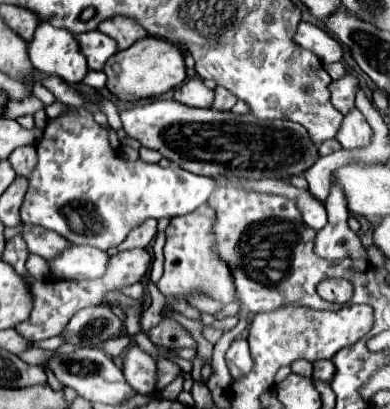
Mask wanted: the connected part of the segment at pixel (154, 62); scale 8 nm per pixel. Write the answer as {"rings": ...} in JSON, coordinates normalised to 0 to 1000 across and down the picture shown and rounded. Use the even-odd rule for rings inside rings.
{"rings":[[[374,90],[344,105],[338,115],[303,125],[292,144],[277,149],[277,164],[267,169],[267,178],[277,183],[272,213],[282,218],[282,227],[292,227],[308,242],[338,247],[338,242],[400,237],[462,208],[477,193],[477,154],[472,154],[472,130],[456,110],[426,95]]]}

